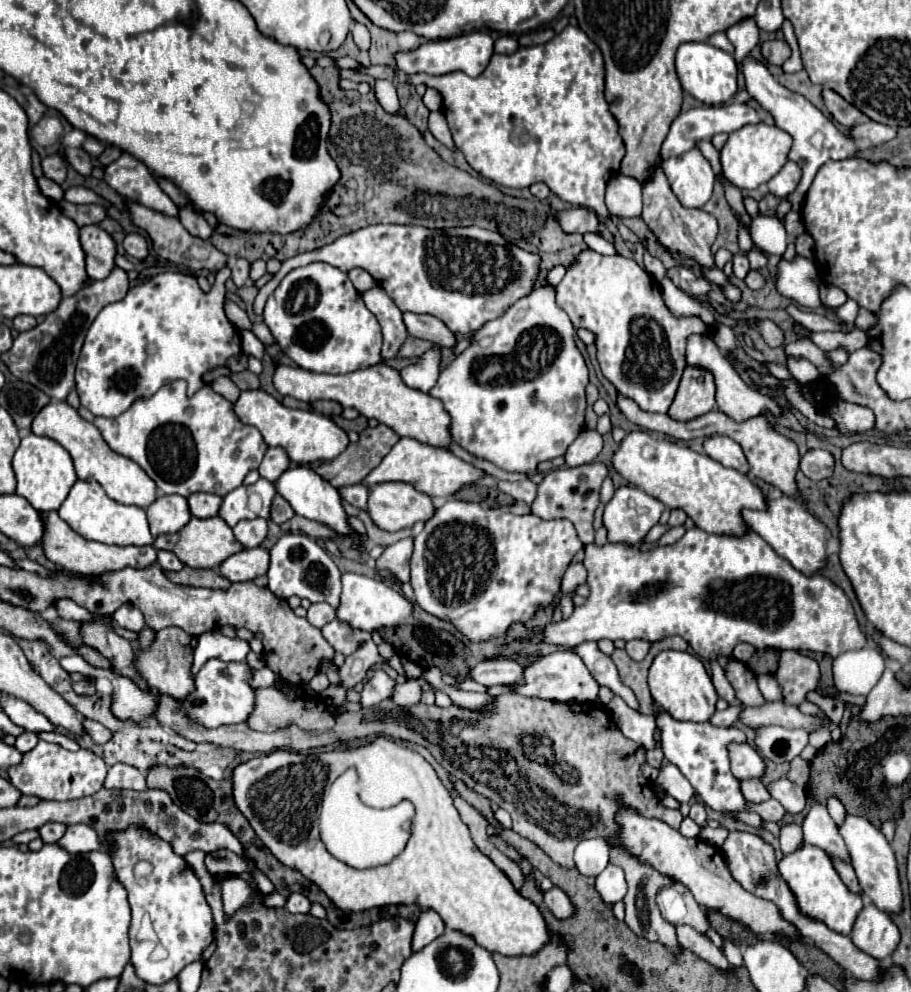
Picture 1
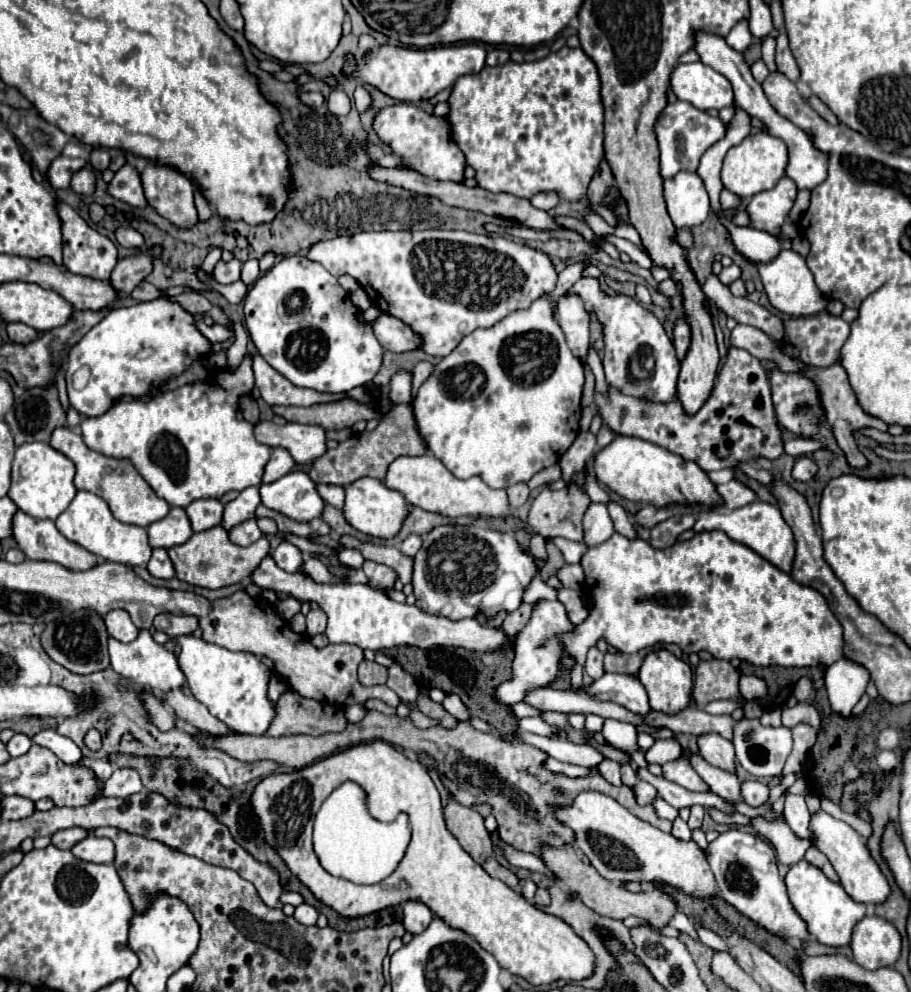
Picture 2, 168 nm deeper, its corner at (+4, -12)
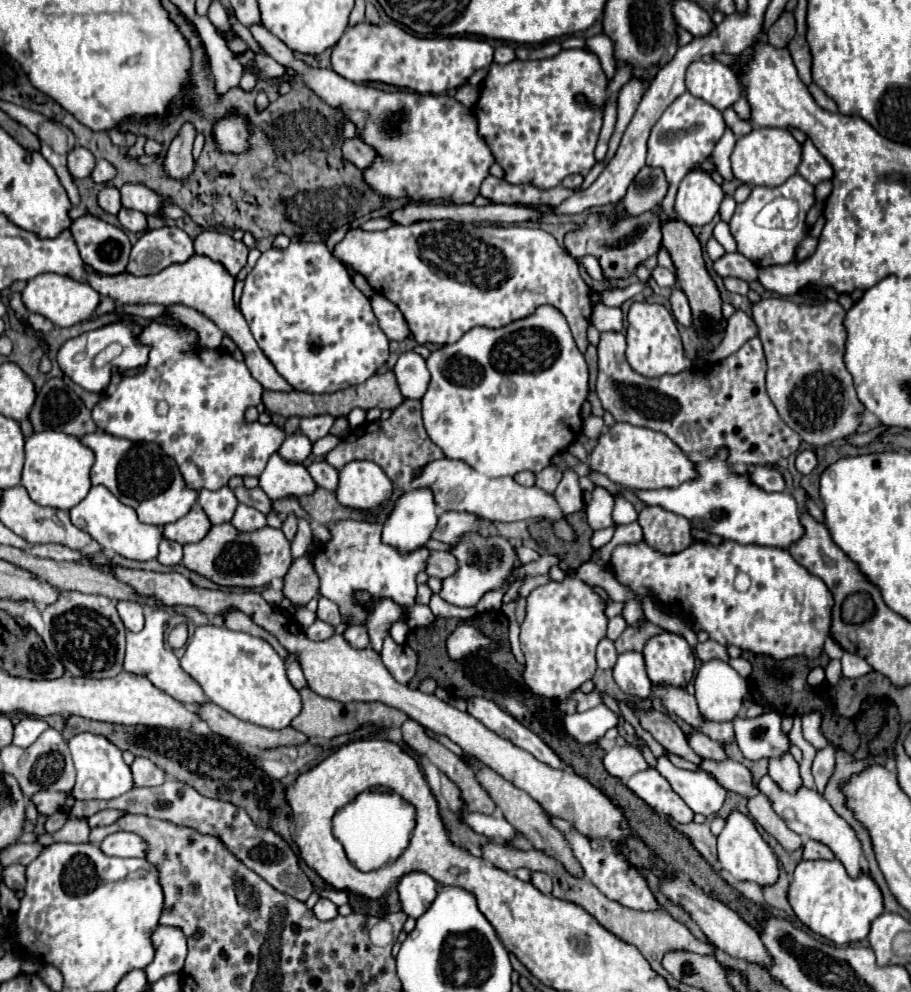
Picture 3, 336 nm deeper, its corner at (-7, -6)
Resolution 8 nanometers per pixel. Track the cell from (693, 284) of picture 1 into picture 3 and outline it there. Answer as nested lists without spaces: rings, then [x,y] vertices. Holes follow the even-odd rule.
[[[656,266],[656,268],[652,270],[652,276],[654,276],[654,280],[658,282],[658,286],[674,286],[674,284],[676,284],[676,276],[674,276],[674,272],[670,272],[668,268]]]

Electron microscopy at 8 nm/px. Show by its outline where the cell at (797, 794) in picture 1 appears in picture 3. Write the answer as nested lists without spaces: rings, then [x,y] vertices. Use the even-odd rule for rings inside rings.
[[[704,760],[700,768],[706,770],[706,772],[712,772],[720,786],[724,786],[726,790],[732,790],[732,792],[736,792],[744,798],[752,798],[752,796],[760,794],[760,792],[756,792],[756,782],[752,778],[752,772],[746,766],[742,766],[740,762],[734,762],[734,760],[724,760],[724,762]]]

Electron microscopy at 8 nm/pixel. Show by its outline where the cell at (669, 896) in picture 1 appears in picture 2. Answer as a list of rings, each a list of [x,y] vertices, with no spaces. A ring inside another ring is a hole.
[[[543,844],[541,850],[539,850],[539,858],[545,862],[545,866],[557,876],[557,880],[565,882],[567,888],[577,894],[577,898],[581,898],[581,902],[585,902],[585,906],[589,906],[591,910],[597,910],[597,914],[605,914],[607,918],[617,918],[617,920],[623,920],[627,916],[639,916],[639,918],[645,918],[647,922],[651,922],[653,926],[659,926],[663,928],[667,924],[667,920],[671,918],[671,914],[675,914],[677,906],[675,902],[661,890],[653,888],[653,886],[647,886],[641,894],[633,894],[629,890],[621,890],[621,886],[601,878],[597,874],[597,870],[593,866],[587,866],[579,860],[579,856],[575,854],[575,848],[565,844],[565,846],[549,846],[549,844]]]

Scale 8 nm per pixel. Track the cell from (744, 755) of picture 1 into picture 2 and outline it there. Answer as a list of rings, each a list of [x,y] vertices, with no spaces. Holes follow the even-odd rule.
[[[707,732],[707,734],[697,736],[697,746],[699,746],[699,754],[709,764],[713,764],[721,770],[729,770],[731,774],[735,772],[735,764],[733,764],[735,754],[733,754],[731,740],[725,740],[717,732]]]

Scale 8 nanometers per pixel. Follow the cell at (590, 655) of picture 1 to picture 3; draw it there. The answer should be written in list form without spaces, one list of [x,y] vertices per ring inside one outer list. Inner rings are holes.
[[[668,754],[658,756],[656,770],[670,782],[674,792],[698,814],[704,816],[714,816],[726,798],[726,790],[716,784],[714,778],[710,778],[706,772],[688,772],[676,768],[670,760]]]

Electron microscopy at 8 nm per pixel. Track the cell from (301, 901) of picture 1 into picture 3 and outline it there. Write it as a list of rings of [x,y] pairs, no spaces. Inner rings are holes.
[[[320,898],[316,902],[316,906],[312,908],[312,912],[318,920],[332,920],[332,918],[338,916],[338,906],[332,904],[328,898]]]

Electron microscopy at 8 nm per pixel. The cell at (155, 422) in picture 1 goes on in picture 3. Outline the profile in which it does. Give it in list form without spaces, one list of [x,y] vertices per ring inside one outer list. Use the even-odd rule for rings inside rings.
[[[152,322],[140,334],[144,344],[150,344],[150,360],[146,370],[138,376],[124,378],[114,370],[112,382],[108,386],[108,398],[94,406],[92,420],[102,432],[108,432],[116,438],[126,438],[132,442],[152,440],[172,456],[184,476],[184,482],[192,490],[218,490],[228,484],[232,476],[260,476],[268,456],[278,452],[286,434],[276,424],[260,424],[246,422],[244,412],[248,406],[256,406],[262,402],[262,384],[248,372],[244,362],[228,358],[224,350],[204,350],[198,348],[196,332],[182,332],[174,326],[164,326]]]

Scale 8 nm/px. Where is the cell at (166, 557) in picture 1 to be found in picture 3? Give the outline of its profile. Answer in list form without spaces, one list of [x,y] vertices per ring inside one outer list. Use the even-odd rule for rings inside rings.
[[[162,540],[160,542],[158,562],[164,564],[164,566],[176,566],[176,564],[180,564],[182,562],[182,546],[178,542]]]

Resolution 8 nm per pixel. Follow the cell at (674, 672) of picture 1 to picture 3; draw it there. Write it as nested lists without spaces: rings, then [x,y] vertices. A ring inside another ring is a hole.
[[[664,632],[648,640],[644,648],[648,678],[652,684],[672,684],[686,688],[696,672],[692,648],[678,634]]]

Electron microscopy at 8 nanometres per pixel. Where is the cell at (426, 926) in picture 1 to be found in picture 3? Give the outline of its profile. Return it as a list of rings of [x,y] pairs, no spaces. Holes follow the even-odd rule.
[[[412,872],[412,874],[406,874],[398,884],[402,910],[414,920],[420,918],[432,906],[436,892],[438,892],[438,884],[428,874]]]

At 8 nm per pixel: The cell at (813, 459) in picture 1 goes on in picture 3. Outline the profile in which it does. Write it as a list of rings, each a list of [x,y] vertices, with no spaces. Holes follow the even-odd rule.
[[[804,450],[796,456],[796,470],[800,474],[810,474],[816,468],[816,464],[818,464],[818,460],[816,460],[814,450]]]

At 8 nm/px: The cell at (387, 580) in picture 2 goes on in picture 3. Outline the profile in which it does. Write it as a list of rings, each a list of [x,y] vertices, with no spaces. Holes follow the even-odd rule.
[[[342,520],[330,530],[332,540],[314,550],[312,564],[320,576],[320,594],[340,606],[342,620],[350,620],[352,624],[364,622],[364,608],[352,602],[354,590],[368,590],[376,600],[392,598],[402,606],[414,604],[416,574],[424,570],[430,550],[420,548],[412,556],[400,556],[400,552],[380,542],[380,524],[368,520]]]

